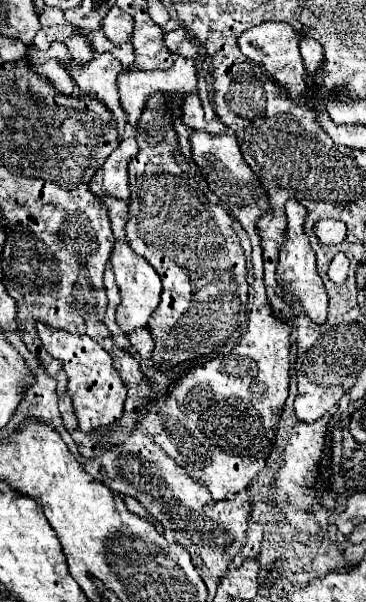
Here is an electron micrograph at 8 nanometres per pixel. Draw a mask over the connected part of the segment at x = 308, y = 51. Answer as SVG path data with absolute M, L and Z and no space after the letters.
M305 36L299 42L299 49L308 75L314 77L318 73L318 69L322 67L322 63L324 63L324 49L322 49L322 45L315 39Z

